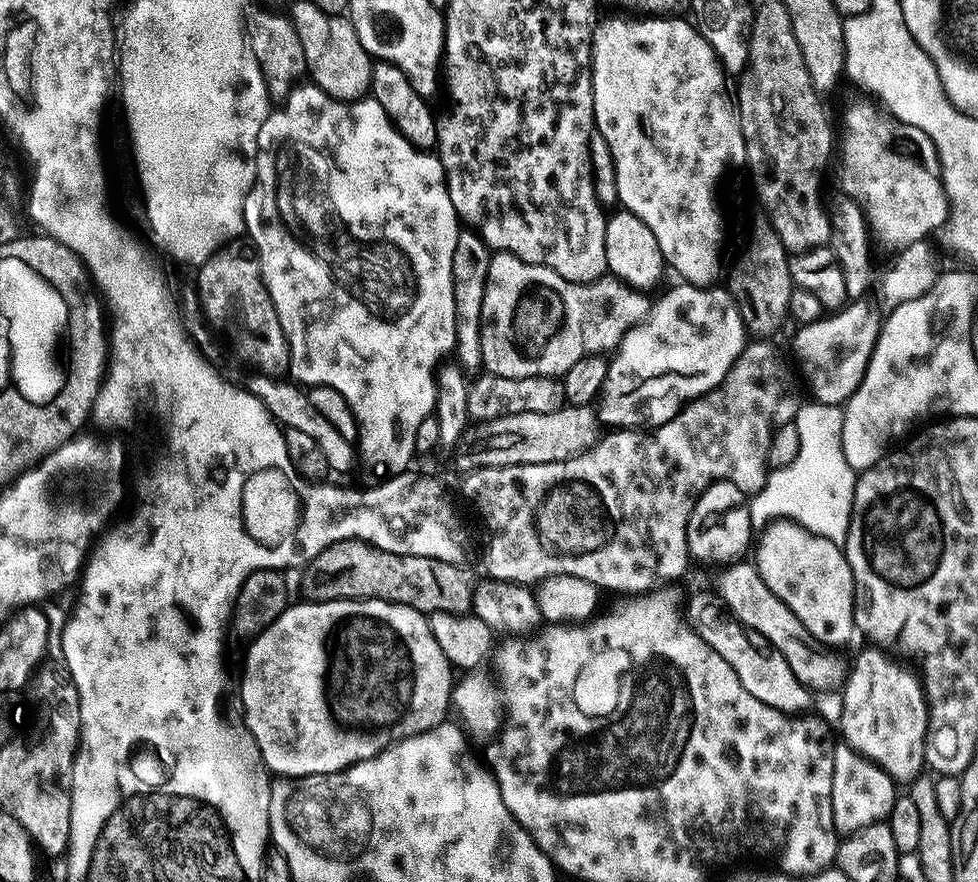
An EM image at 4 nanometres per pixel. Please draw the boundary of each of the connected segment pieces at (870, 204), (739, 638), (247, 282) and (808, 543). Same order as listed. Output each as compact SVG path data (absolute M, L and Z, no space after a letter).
M852 104L844 112L844 133L838 136L838 188L864 212L875 243L877 240L884 248L901 250L925 239L930 228L937 229L947 219L940 159L930 138L918 126L903 124L872 104Z
M715 591L696 592L689 602L687 599L686 619L711 648L718 650L718 654L726 658L730 670L738 674L738 682L742 682L742 686L746 686L746 690L750 690L750 694L754 694L758 702L766 702L766 706L774 706L789 714L811 709L808 707L814 699L813 693L805 688L802 682L798 682L798 678L794 678L794 670L786 666L786 658L782 658L782 654L761 647L748 629L726 611Z
M229 242L224 245L224 247L219 248L205 264L199 265L198 271L200 272L196 276L196 288L200 291L200 308L204 311L204 316L208 319L208 324L221 336L224 340L232 340L232 348L236 351L236 356L240 360L245 360L259 375L280 378L288 372L288 339L286 334L282 330L282 322L278 322L278 310L274 310L274 302L270 298L270 294L266 290L264 285L264 279L260 273L260 262L256 259L256 249L249 246L247 243L240 244L244 242Z
M792 520L771 521L761 532L764 533L761 536L759 533L754 544L754 556L756 552L754 563L758 574L762 574L762 582L766 582L768 589L782 602L786 602L790 610L794 610L801 629L809 637L815 638L824 646L840 646L836 644L846 643L851 636L854 636L856 616L852 611L856 597L856 583L843 547L832 540L816 536Z

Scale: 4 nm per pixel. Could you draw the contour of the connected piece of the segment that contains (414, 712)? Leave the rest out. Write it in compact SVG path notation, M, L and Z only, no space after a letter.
M321 600L299 603L288 606L272 625L247 645L249 648L248 657L244 660L244 677L240 680L240 700L244 703L244 720L248 723L245 724L246 730L256 739L260 757L269 773L280 778L330 774L349 768L366 758L374 758L383 748L388 748L407 736L422 734L445 723L447 716L444 715L450 712L452 702L454 667L431 632L429 617L425 613L385 600Z

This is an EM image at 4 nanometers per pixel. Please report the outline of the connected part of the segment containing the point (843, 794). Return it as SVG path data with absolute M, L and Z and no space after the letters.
M843 742L831 749L834 757L834 786L832 787L832 813L834 826L841 837L853 836L871 824L887 821L890 810L898 795L897 781L886 770L882 770L872 760L865 759L859 752Z

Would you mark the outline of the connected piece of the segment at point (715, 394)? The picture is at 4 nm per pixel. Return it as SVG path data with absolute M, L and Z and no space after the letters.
M748 342L745 343L742 354L734 362L734 366L730 366L730 370L726 374L726 378L721 384L714 390L710 390L705 396L700 396L697 400L689 400L687 404L681 408L674 418L670 418L670 422L666 422L662 426L653 428L651 430L612 430L607 434L609 436L601 435L597 439L596 443L592 447L585 449L584 452L577 453L576 456L569 457L568 460L562 460L560 462L542 462L541 464L515 464L514 466L506 466L505 468L478 468L475 472L469 472L463 477L464 479L464 496L468 500L473 500L476 503L478 511L484 515L484 520L488 523L488 528L492 531L492 537L488 540L488 553L484 556L484 564L488 567L486 570L489 577L493 577L496 580L508 580L510 583L522 584L522 585L533 585L535 582L543 580L547 576L557 576L558 574L566 574L567 576L573 576L574 578L582 578L586 582L596 585L597 589L604 590L604 588L610 588L616 590L622 594L639 594L641 592L651 589L653 586L659 585L661 582L676 582L680 575L687 570L688 564L690 565L690 557L688 555L688 539L686 538L686 530L688 529L688 523L690 522L690 514L694 510L694 506L698 502L698 498L703 494L704 491L709 488L711 484L717 484L719 480L725 480L730 482L734 486L738 486L738 490L742 490L745 494L755 494L762 490L762 486L768 480L769 467L768 467L768 451L770 450L770 438L774 429L782 424L791 424L796 419L796 411L799 410L802 403L802 397L800 397L801 385L798 383L797 373L794 371L793 365L787 364L784 361L784 356L779 352L778 349L772 345L772 342Z

